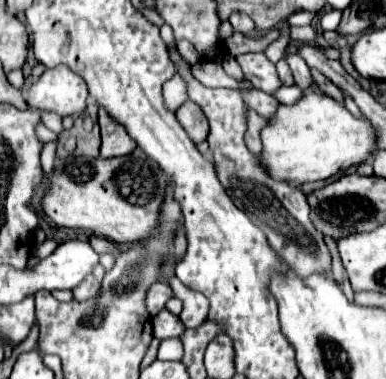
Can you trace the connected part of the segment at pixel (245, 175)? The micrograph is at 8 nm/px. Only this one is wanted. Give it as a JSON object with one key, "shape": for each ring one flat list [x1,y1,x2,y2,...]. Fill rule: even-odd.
{"shape":[[169,25,161,27,161,37,167,45,167,51,177,69,177,75,181,75,183,81,187,83,187,97,195,101,201,107,201,111,205,113,205,117,209,119,211,129,207,135,207,143,213,153,213,163,215,163,219,181,225,187,227,195,265,233,269,245,275,249,281,261,287,263,291,273,295,273,299,279,307,279,313,273,327,275,331,271,331,253,329,253,329,247,325,245,323,235,311,225,309,205,307,205,303,191,299,191,299,187,285,183,285,181,273,181,267,175,267,171,259,165,257,157,249,153,243,141,247,105,243,103,241,93,235,89,203,87,191,75,189,63,185,63,185,59,179,55,175,47,173,29,169,29]]}

